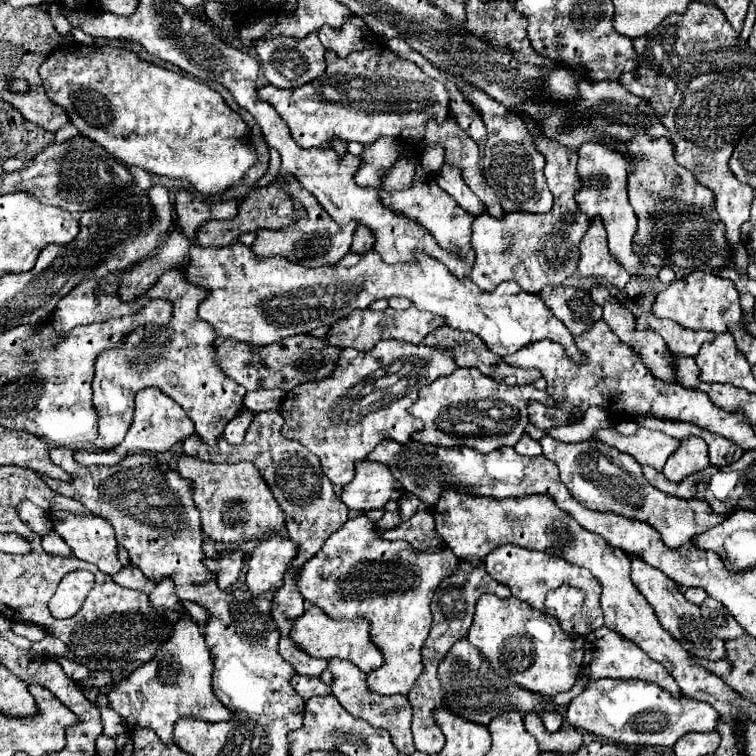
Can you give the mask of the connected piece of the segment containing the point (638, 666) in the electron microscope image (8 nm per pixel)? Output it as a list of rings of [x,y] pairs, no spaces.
[[[605,626],[599,630],[593,630],[591,634],[585,636],[585,660],[583,660],[581,678],[587,678],[587,680],[599,680],[599,678],[645,680],[645,682],[653,682],[653,684],[661,686],[663,690],[671,692],[675,698],[681,696],[681,690],[679,690],[675,678],[659,662],[653,662],[647,654],[643,654],[643,650],[637,644],[627,642],[617,632],[611,632]]]

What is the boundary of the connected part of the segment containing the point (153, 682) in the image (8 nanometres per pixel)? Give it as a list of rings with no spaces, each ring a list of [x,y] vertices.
[[[169,578],[159,580],[149,592],[149,600],[153,608],[175,610],[181,616],[171,626],[171,636],[157,648],[155,658],[133,670],[109,692],[107,698],[111,708],[125,720],[129,730],[135,730],[135,726],[151,728],[165,744],[171,744],[173,726],[181,718],[193,716],[209,722],[223,722],[231,720],[233,714],[227,712],[227,708],[215,698],[211,690],[213,660],[205,644],[205,636],[201,632],[201,626],[181,606],[181,600],[175,594],[175,584],[171,584]]]

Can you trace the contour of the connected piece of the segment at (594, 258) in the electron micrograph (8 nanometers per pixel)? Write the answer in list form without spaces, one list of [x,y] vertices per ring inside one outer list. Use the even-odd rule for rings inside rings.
[[[591,220],[591,226],[583,236],[579,250],[581,250],[579,272],[583,276],[595,276],[617,288],[625,288],[631,276],[627,276],[627,272],[619,268],[617,260],[611,260],[601,220]]]

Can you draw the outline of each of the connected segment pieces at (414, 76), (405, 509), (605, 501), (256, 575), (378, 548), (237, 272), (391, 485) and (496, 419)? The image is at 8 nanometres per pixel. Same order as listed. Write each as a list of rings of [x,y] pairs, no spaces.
[[[371,46],[359,52],[351,52],[345,58],[339,58],[335,52],[327,50],[325,56],[329,58],[329,66],[323,76],[317,80],[293,88],[293,90],[281,90],[271,84],[261,86],[259,98],[267,100],[277,112],[281,112],[281,118],[289,124],[293,132],[293,140],[301,148],[319,148],[323,142],[331,140],[345,140],[345,142],[359,142],[359,144],[373,144],[379,136],[399,136],[403,128],[417,128],[427,124],[431,118],[441,124],[449,114],[449,98],[447,94],[439,94],[437,82],[431,78],[425,78],[413,62],[399,58],[393,54],[387,46]]]
[[[405,494],[401,500],[399,500],[399,508],[401,508],[401,520],[405,522],[407,518],[411,518],[415,512],[417,512],[417,506],[421,504],[419,498],[415,498],[415,494]]]
[[[543,436],[541,446],[543,456],[559,466],[561,482],[569,488],[575,500],[591,510],[615,512],[619,516],[651,524],[669,548],[681,548],[689,544],[693,536],[707,532],[727,518],[711,512],[711,506],[705,500],[683,500],[659,492],[647,482],[641,466],[629,454],[623,454],[603,442],[585,440],[579,444],[565,444],[551,436]]]
[[[271,534],[261,540],[247,562],[247,588],[253,596],[283,586],[285,570],[295,558],[295,542],[285,534]]]
[[[365,516],[347,520],[347,524],[329,536],[323,548],[303,564],[299,570],[299,592],[309,604],[323,608],[335,620],[357,620],[365,618],[371,624],[371,638],[381,648],[385,664],[367,676],[367,682],[377,694],[409,694],[413,682],[423,670],[421,646],[431,626],[431,598],[441,580],[453,576],[459,568],[459,558],[445,548],[443,552],[415,552],[411,544],[397,540],[387,542],[375,534],[375,524]]]
[[[235,242],[223,248],[191,246],[189,258],[187,278],[211,290],[199,304],[199,318],[209,322],[219,338],[267,346],[295,334],[307,334],[319,326],[335,324],[351,310],[365,310],[375,300],[401,296],[409,298],[419,310],[445,318],[447,326],[477,334],[497,356],[515,354],[527,344],[547,338],[563,344],[567,356],[575,362],[581,360],[581,352],[575,346],[571,332],[567,332],[567,326],[553,316],[537,294],[523,292],[515,282],[503,282],[495,290],[485,292],[469,278],[457,278],[443,262],[427,254],[415,254],[415,262],[385,264],[371,250],[363,254],[353,268],[303,268],[281,256],[257,258],[251,248]]]
[[[359,460],[355,464],[355,478],[341,490],[339,500],[347,504],[351,510],[367,512],[373,508],[383,508],[387,500],[399,500],[403,494],[405,494],[403,486],[399,484],[399,480],[395,480],[395,476],[391,476],[391,470],[387,466],[371,460]]]
[[[457,368],[451,376],[419,390],[419,400],[411,406],[411,414],[423,420],[425,428],[415,434],[415,440],[435,446],[469,446],[481,454],[501,446],[515,446],[529,424],[527,404],[531,400],[555,404],[547,392],[535,386],[507,386],[483,376],[475,368]]]

